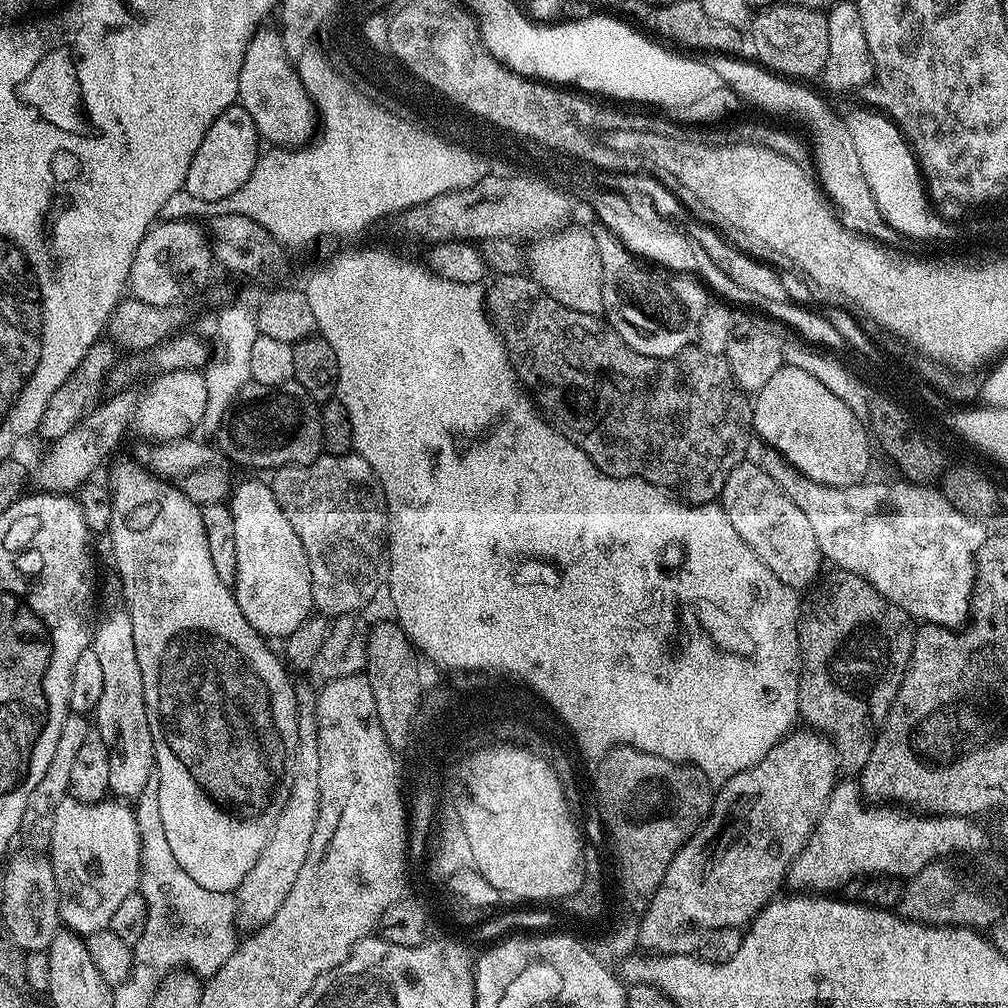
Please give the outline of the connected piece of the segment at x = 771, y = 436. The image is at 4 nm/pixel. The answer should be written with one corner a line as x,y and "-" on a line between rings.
781,366
755,393
752,425
763,443
777,450
805,478
828,487
863,481
868,472
869,433
852,413
851,403
838,398
806,370

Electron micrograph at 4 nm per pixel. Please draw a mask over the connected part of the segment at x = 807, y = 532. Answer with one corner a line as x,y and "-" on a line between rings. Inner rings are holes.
748,463
732,468
724,483
722,507
730,518
730,526
785,586
799,590
807,584
815,585
822,562
822,541
811,515
800,510
759,463

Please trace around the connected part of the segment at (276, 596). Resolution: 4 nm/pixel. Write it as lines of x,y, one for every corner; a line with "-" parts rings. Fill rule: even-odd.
267,483
264,484
244,484
230,499
230,507
232,510
232,521
234,522
234,554
236,555
236,574
234,577
234,595
236,597
236,605
239,606
240,612
246,618
246,622
261,637
280,636
279,638
287,638
294,630
298,630
298,626
302,626
302,622
307,620
313,611
312,606
312,574
308,571
308,557
304,554
304,547
300,544
300,538
296,531
290,526
290,522
286,518
286,514
278,506
278,502
274,498
271,487

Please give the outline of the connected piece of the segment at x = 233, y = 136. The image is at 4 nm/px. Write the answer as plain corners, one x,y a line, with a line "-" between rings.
233,106
220,112
192,156
183,191
204,204
212,204
215,200
224,200
235,192
239,193
256,169
256,142
258,135
255,122
243,106

